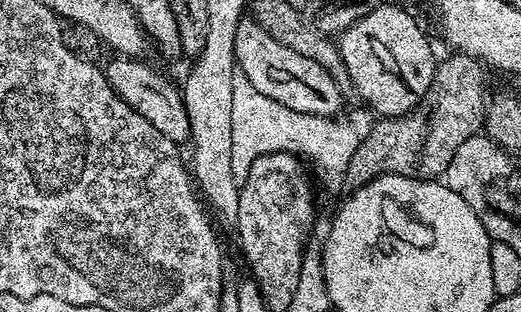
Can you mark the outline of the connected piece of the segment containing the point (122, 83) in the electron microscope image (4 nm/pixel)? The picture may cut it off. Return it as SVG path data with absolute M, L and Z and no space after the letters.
M128 56L110 59L114 60L104 64L104 71L106 81L110 83L114 93L125 104L132 106L132 110L136 110L136 114L148 118L148 122L152 122L152 126L156 126L156 130L160 130L160 134L164 134L164 138L168 138L173 144L185 145L190 138L190 122L186 106L182 101L181 91L175 85L173 88L160 73L146 64L142 64L146 62L141 59Z

